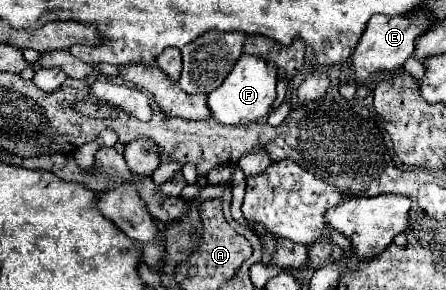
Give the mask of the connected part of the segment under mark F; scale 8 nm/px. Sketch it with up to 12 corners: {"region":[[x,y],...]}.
{"region":[[241,55],[209,109],[221,125],[265,117],[275,101],[277,69]]}

